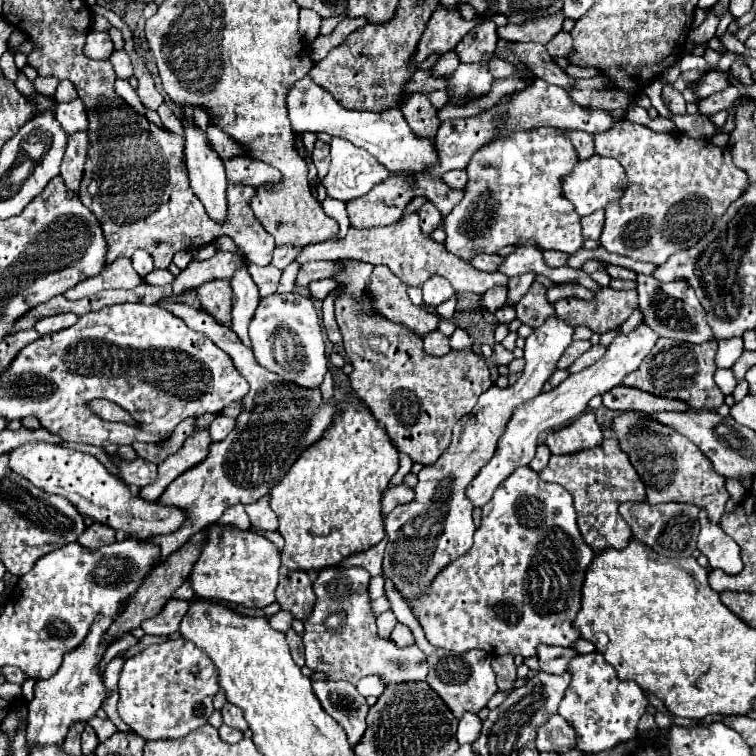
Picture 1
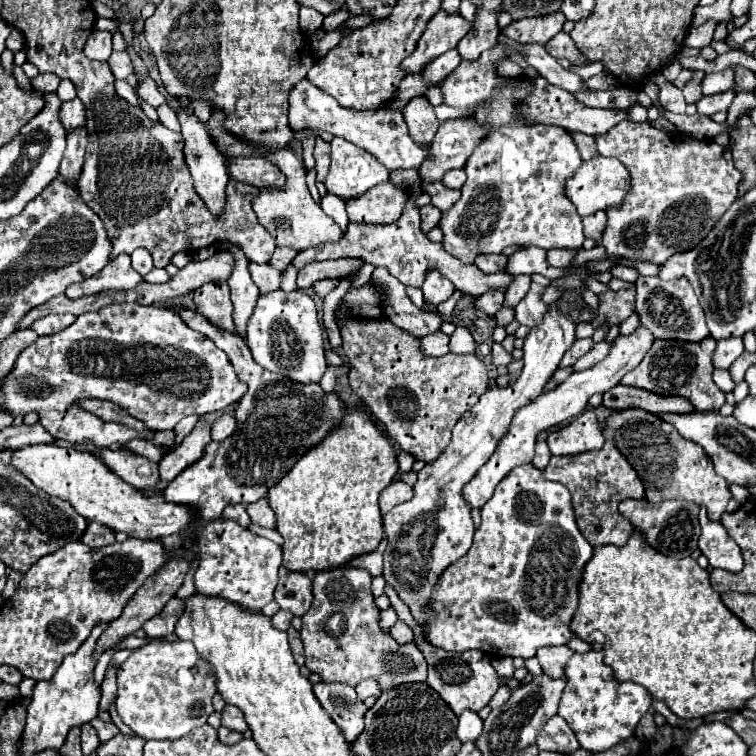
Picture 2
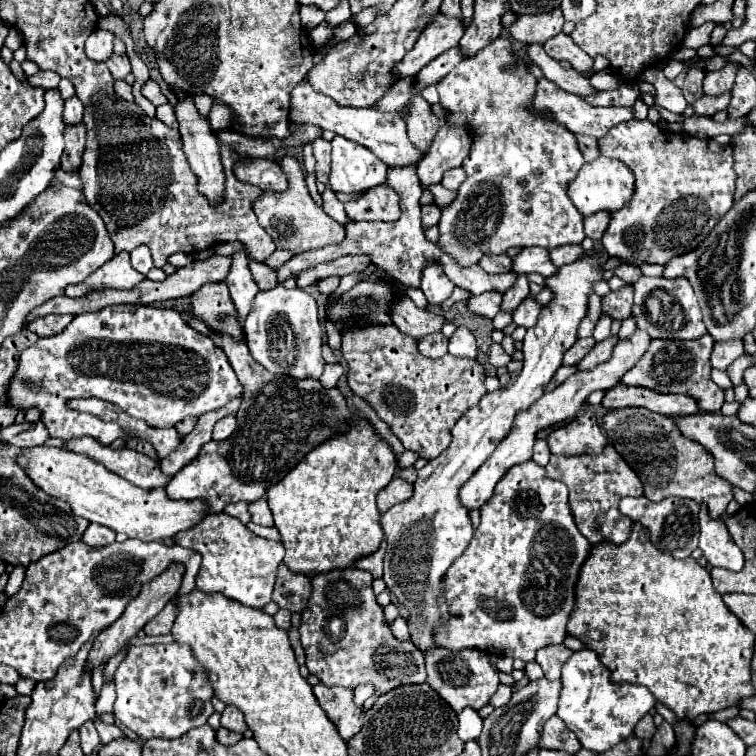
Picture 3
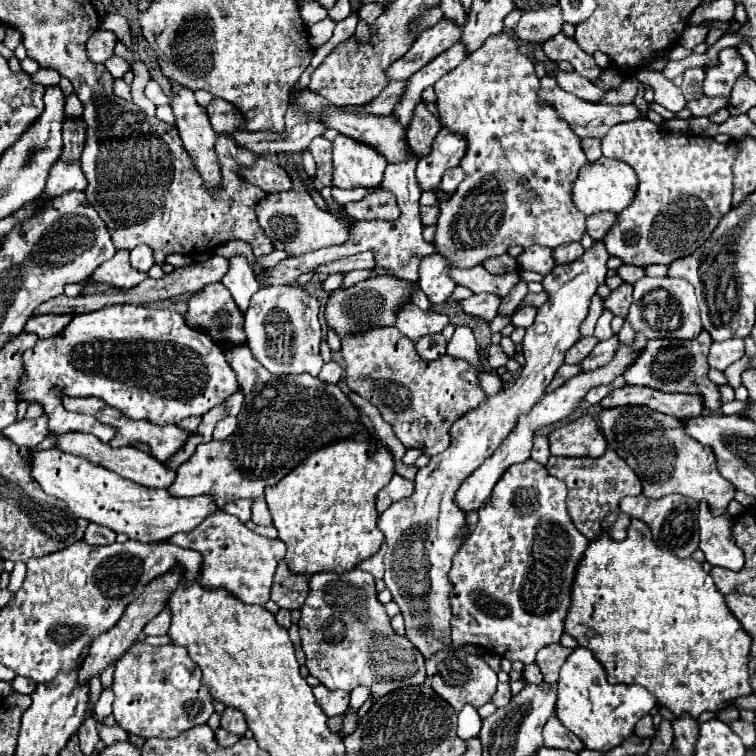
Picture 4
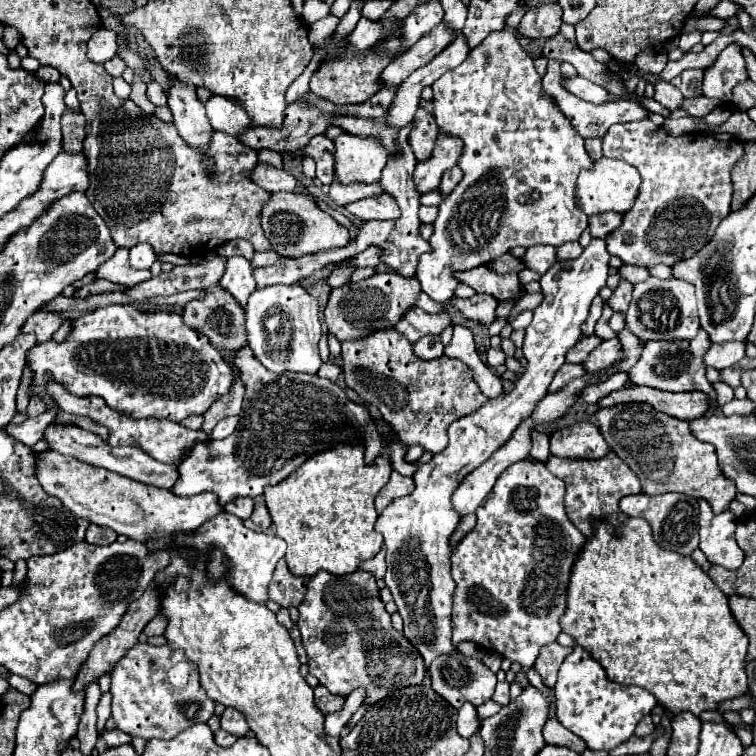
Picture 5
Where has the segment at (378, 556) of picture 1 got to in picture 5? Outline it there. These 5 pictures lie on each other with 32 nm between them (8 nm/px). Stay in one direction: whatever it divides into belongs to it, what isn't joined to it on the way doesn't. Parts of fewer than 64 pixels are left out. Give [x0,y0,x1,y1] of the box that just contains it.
[360,548,386,578]

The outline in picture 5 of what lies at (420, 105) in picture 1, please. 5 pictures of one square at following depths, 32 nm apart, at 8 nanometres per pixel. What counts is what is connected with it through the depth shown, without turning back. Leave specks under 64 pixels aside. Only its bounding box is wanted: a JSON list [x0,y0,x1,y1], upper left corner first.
[408,108,438,162]

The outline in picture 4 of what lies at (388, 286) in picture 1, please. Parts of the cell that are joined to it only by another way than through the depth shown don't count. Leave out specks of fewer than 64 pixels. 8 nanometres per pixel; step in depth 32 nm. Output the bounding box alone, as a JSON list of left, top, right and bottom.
[396,304,450,342]

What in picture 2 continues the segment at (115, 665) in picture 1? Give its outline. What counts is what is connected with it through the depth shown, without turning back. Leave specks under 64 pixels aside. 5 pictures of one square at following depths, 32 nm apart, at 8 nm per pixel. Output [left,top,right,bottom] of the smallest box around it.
[98,668,116,712]

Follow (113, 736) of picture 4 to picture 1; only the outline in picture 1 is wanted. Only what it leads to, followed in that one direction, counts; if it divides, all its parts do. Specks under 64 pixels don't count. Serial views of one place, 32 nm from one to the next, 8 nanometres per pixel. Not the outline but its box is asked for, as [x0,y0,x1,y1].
[90,716,118,742]

